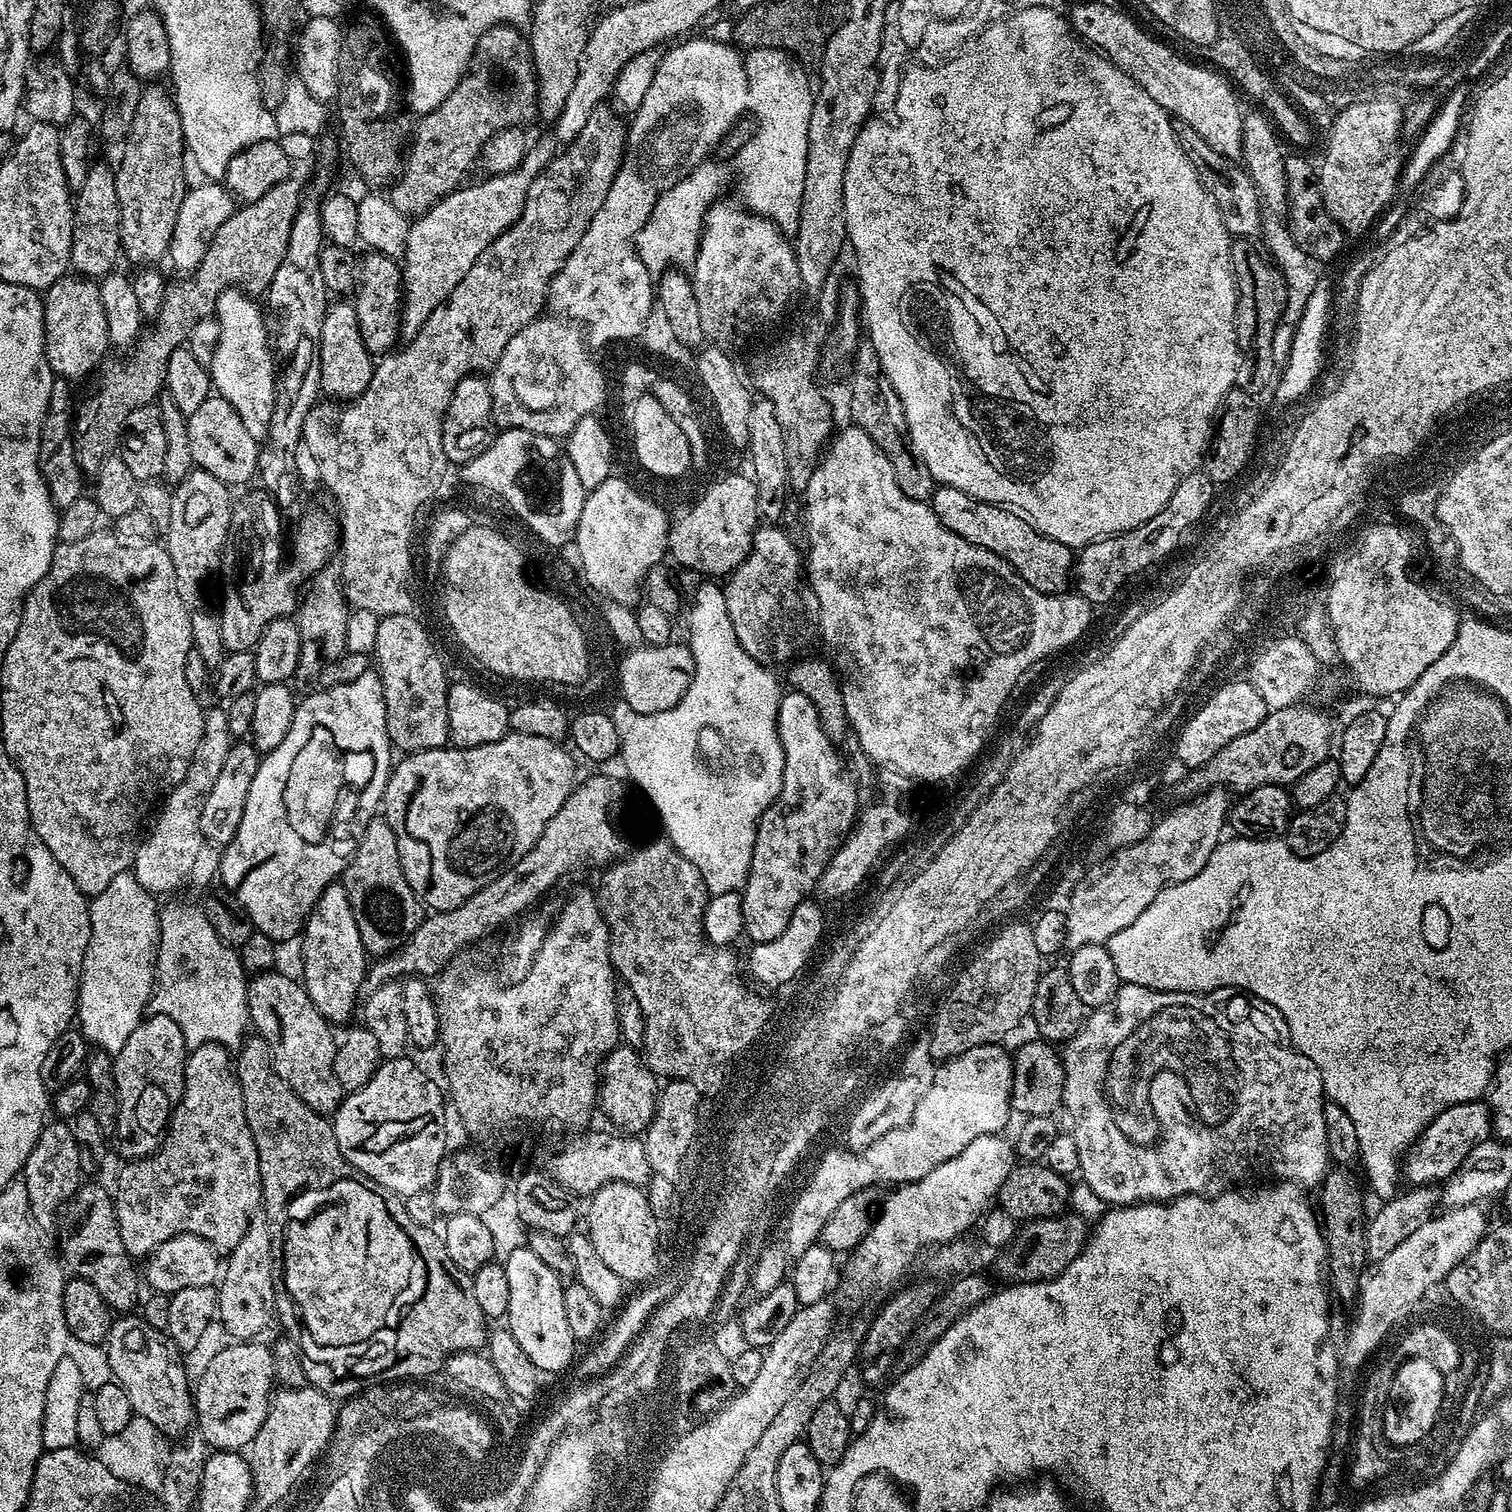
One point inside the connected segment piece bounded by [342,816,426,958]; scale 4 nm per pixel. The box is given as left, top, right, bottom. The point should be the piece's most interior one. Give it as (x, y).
(387, 911)

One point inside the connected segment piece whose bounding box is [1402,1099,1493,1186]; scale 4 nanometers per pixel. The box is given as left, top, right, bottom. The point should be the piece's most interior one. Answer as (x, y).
(1444, 1145)

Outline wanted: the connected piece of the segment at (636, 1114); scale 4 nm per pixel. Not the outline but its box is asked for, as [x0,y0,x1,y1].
[598,1046,657,1134]

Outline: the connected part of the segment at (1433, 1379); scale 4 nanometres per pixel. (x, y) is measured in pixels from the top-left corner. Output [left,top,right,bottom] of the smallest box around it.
[1384,1357,1444,1449]

